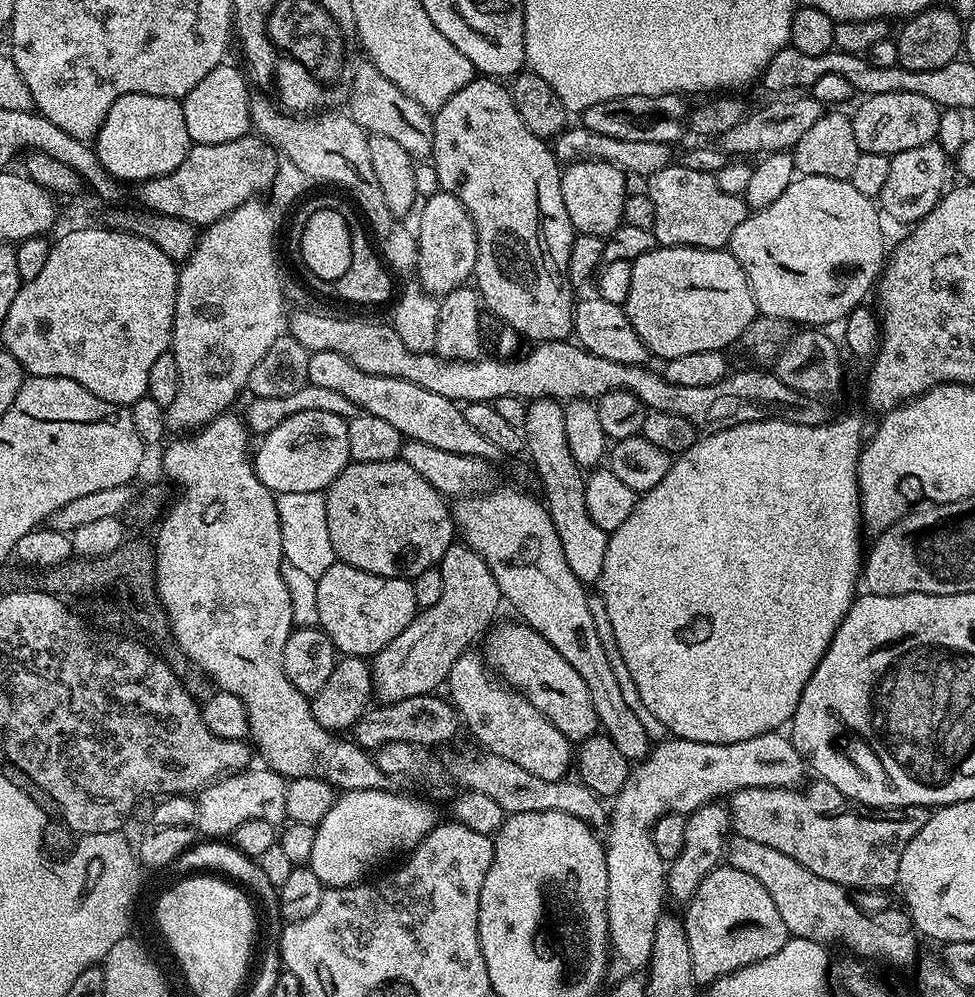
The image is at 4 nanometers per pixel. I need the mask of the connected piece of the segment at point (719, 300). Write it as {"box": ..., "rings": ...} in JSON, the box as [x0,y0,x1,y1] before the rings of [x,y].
{"box":[622,246,758,362],"rings":[[[657,246],[632,261],[630,294],[622,305],[628,321],[638,330],[653,357],[661,356],[664,362],[682,358],[686,354],[724,352],[758,315],[754,294],[742,266],[732,257],[731,251],[719,248],[665,248]]]}

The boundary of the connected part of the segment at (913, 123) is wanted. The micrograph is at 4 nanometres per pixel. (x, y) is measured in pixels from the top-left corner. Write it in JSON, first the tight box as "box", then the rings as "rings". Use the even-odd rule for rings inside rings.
{"box":[851,92,942,157],"rings":[[[895,92],[874,94],[861,101],[856,112],[851,113],[854,138],[861,152],[891,157],[902,150],[914,150],[914,146],[926,146],[937,139],[942,108],[930,98],[913,92]]]}

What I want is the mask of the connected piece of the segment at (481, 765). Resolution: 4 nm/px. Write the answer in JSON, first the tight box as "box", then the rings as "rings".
{"box":[447,751,605,830],"rings":[[[485,751],[480,755],[484,756],[467,756],[464,752],[456,752],[452,757],[447,757],[448,773],[461,789],[486,794],[486,798],[494,798],[494,802],[502,806],[505,814],[558,810],[562,814],[570,814],[586,821],[593,829],[600,830],[605,827],[605,801],[593,794],[585,784],[581,784],[579,779],[538,778],[538,774],[530,774],[530,770],[522,770],[522,766],[516,765],[515,762],[506,762],[506,758],[495,756],[492,752]]]}

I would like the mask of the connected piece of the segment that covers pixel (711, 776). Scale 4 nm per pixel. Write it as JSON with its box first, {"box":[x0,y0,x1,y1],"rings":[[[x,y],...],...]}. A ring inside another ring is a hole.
{"box":[606,730,806,978],"rings":[[[769,730],[749,740],[733,744],[707,744],[675,738],[657,743],[645,760],[629,771],[626,786],[610,804],[610,819],[606,824],[606,866],[608,867],[608,935],[610,937],[610,972],[616,978],[632,978],[651,965],[654,950],[654,930],[665,911],[666,861],[654,850],[652,828],[656,820],[671,812],[691,814],[704,804],[719,801],[720,796],[735,794],[741,788],[794,788],[805,783],[806,761],[787,735]]]}

